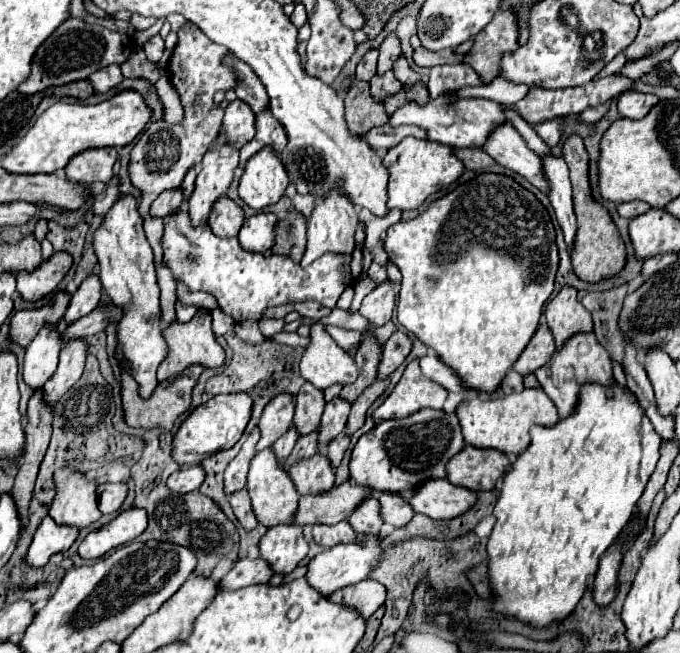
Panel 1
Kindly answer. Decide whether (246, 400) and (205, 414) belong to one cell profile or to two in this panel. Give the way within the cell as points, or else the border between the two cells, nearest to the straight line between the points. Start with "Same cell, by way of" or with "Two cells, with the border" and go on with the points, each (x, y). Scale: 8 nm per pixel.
Same cell, by way of (234, 419)

